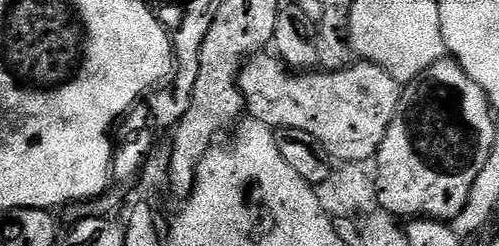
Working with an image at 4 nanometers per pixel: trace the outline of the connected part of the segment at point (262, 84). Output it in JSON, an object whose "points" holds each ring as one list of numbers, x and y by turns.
{"points":[[259,52,244,67,244,110,249,117,271,128,300,128,316,140,338,162,364,161,375,157,396,116,403,87,384,68,365,60,355,61,347,70,298,73,287,68,273,53]]}

